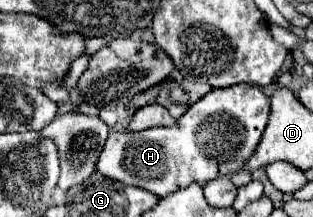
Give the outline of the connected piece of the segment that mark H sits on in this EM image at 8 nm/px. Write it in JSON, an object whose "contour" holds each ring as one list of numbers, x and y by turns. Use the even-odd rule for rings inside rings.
{"contour":[[259,86,213,88,171,128,149,128,143,132,111,130,95,170,121,184,149,190,155,196,167,196,193,182,205,184,217,176,241,170,261,140,267,116,269,98]]}

